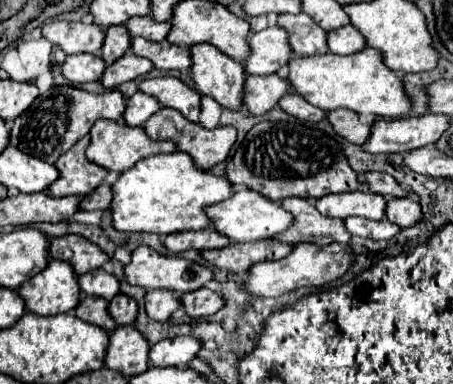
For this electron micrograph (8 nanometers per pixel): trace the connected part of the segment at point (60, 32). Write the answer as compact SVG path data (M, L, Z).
M53 20L43 24L43 36L55 46L63 48L67 54L99 54L101 44L105 42L105 30L93 22L67 22Z

